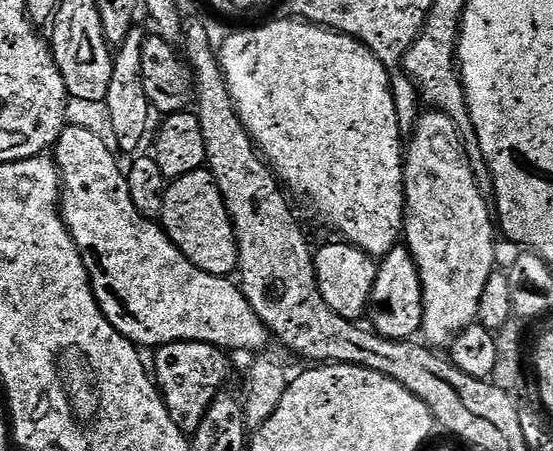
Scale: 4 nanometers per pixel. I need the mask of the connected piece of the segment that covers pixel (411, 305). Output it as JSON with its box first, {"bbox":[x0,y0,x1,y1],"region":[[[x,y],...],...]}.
{"bbox":[368,245,423,340],"region":[[[404,245],[392,247],[386,255],[380,256],[379,259],[375,285],[369,294],[368,326],[385,339],[412,340],[420,332],[422,321],[423,293],[421,292],[421,278],[416,265],[413,264],[413,255],[408,247]]]}

